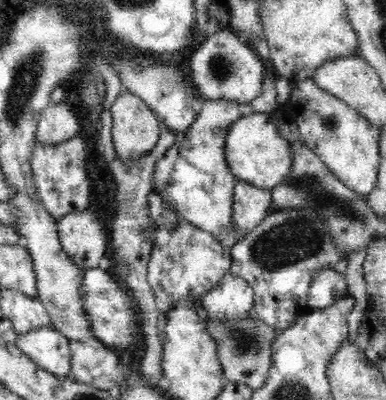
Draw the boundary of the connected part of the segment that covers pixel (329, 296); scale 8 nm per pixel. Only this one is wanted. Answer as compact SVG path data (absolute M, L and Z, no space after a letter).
M322 267L311 278L307 292L308 307L313 310L332 306L349 294L347 288L345 273L332 267Z

